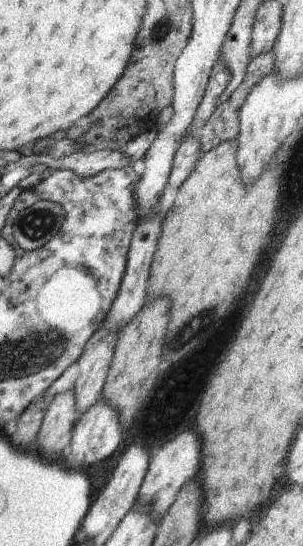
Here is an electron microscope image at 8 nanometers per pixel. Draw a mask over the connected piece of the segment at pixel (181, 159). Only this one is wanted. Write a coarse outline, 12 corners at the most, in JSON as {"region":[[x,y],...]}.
{"region":[[185,137],[172,161],[168,183],[179,189],[193,173],[201,143]]}

